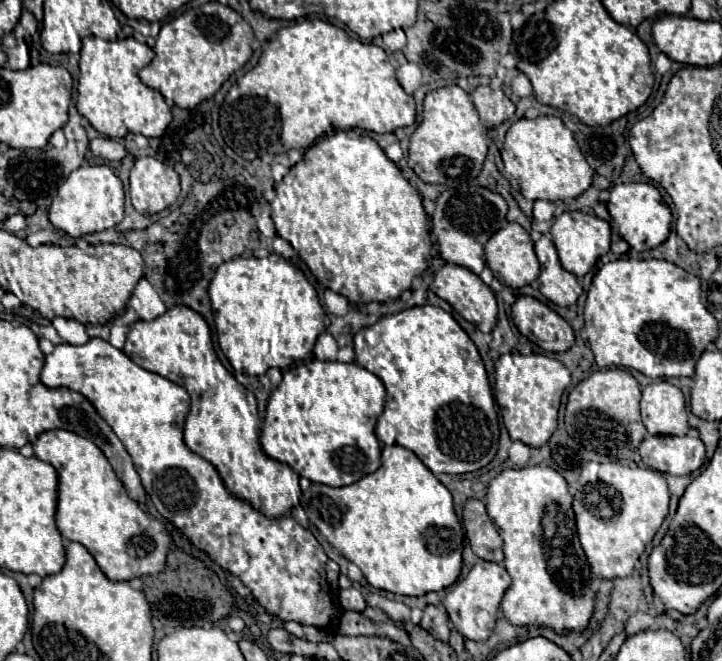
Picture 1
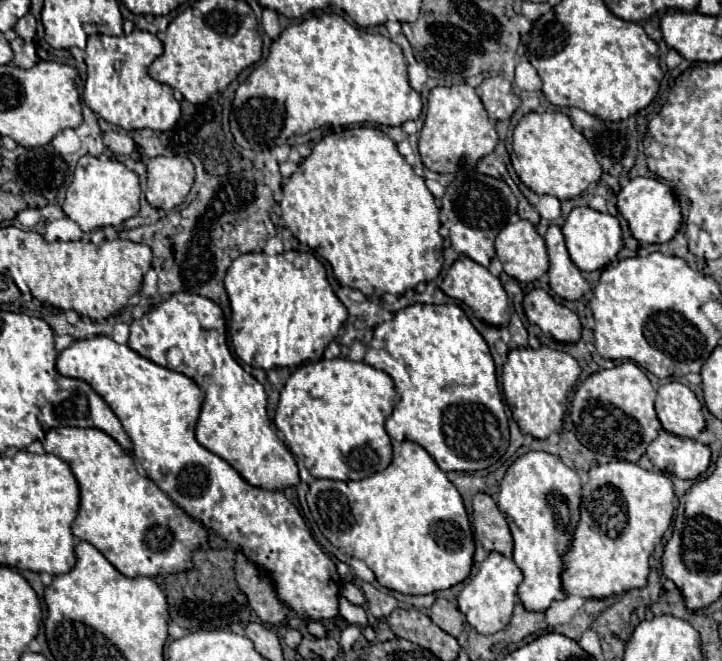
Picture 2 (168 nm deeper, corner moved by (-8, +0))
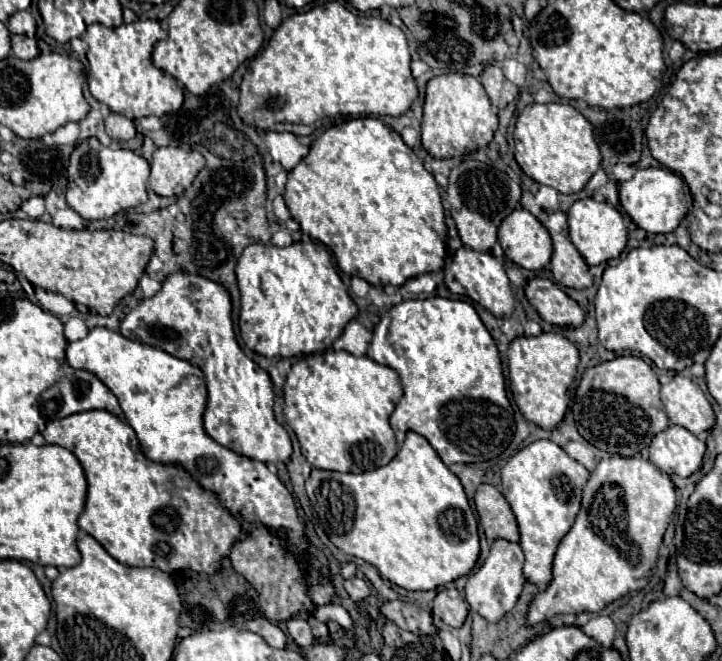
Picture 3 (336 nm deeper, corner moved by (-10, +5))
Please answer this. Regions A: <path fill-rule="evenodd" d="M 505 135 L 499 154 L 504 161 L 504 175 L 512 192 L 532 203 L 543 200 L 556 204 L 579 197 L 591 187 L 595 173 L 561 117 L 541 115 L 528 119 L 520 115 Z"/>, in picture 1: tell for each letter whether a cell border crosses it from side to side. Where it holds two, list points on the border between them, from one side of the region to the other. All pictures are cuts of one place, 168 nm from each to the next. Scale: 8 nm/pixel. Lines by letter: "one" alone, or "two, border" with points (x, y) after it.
A: one

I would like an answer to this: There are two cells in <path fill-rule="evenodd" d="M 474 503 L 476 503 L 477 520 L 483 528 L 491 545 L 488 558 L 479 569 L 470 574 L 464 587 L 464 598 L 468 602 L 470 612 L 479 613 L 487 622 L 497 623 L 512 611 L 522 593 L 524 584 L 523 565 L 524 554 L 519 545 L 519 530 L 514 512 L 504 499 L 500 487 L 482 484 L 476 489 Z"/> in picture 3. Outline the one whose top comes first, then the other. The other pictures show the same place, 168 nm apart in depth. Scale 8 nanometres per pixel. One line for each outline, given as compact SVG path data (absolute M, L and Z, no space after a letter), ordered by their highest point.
M482 484L476 489L477 520L489 544L496 539L519 543L519 530L514 512L504 499L500 487Z
M496 539L492 542L488 558L479 569L470 574L464 587L464 598L468 602L470 612L479 613L487 622L497 623L512 611L522 593L524 584L523 565L524 554L519 543Z

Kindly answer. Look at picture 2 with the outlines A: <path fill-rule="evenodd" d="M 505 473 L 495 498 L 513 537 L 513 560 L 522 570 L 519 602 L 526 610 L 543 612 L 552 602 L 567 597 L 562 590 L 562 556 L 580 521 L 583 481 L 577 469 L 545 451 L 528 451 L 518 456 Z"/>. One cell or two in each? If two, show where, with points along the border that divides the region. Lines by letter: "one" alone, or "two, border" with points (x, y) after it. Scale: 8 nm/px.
A: one

